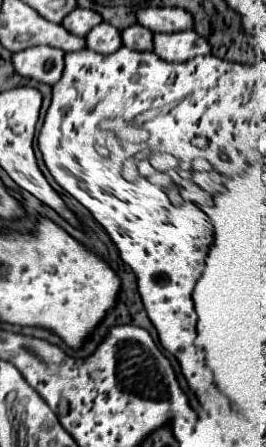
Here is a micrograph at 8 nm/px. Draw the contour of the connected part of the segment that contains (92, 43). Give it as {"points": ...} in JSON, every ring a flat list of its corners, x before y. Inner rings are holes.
{"points":[[99,23,85,35,85,41,87,49,95,53,115,53,121,47,121,33,109,23]]}

